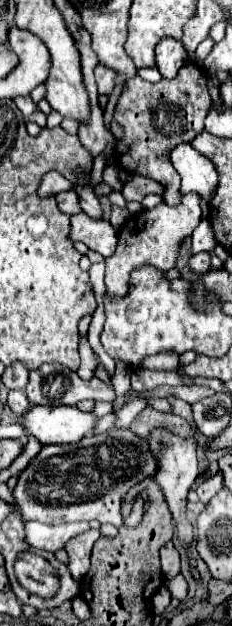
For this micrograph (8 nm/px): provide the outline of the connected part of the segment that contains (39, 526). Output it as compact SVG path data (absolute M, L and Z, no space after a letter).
M26 521L24 523L24 541L34 549L44 551L58 551L64 547L64 543L84 531L88 531L90 525L86 521L78 523L66 523L66 525L44 525L38 521Z

